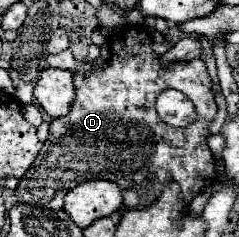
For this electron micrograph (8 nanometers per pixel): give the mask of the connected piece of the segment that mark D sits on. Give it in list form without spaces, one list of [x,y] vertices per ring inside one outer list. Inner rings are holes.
[[[127,24],[109,36],[109,44],[111,44],[111,58],[103,70],[91,76],[75,76],[77,98],[71,104],[71,112],[51,122],[49,138],[43,142],[31,168],[19,180],[17,186],[19,202],[41,206],[47,210],[63,210],[63,198],[69,190],[79,186],[83,180],[103,178],[103,180],[113,180],[121,186],[123,206],[119,214],[125,214],[127,210],[133,208],[143,210],[153,202],[157,202],[163,188],[169,186],[171,182],[181,186],[181,200],[189,204],[207,186],[215,184],[215,178],[219,178],[215,156],[207,146],[209,126],[217,116],[217,104],[211,92],[211,78],[207,74],[205,62],[201,58],[195,58],[191,62],[175,64],[175,68],[161,68],[157,60],[159,56],[151,50],[153,44],[151,32],[145,26]],[[169,88],[181,90],[185,96],[191,96],[191,102],[197,110],[197,118],[193,124],[185,128],[173,128],[159,118],[155,110],[155,100],[163,90]]]

